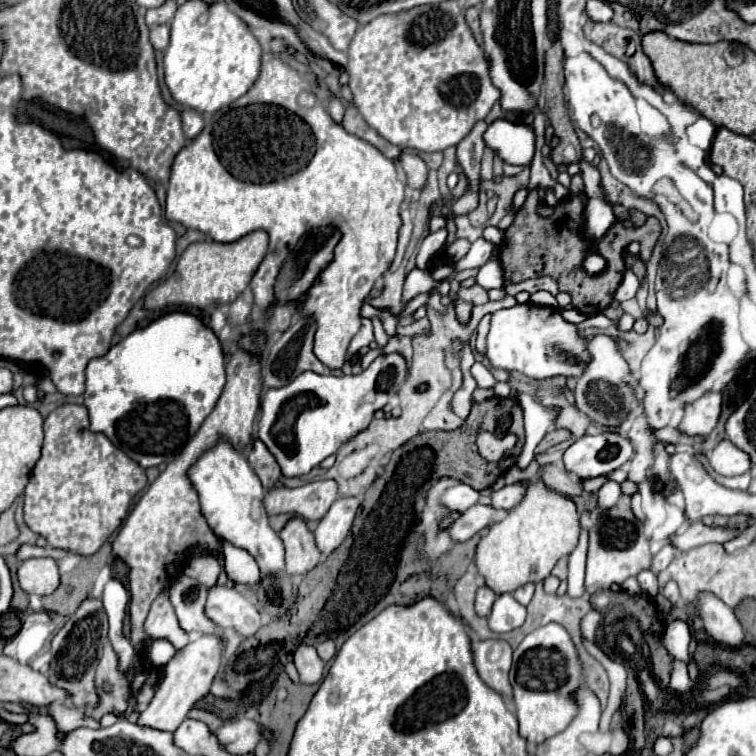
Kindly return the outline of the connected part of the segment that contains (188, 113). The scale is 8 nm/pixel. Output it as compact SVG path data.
M186 108L182 112L182 128L188 140L192 140L202 128L204 128L204 118L200 112L192 112L192 108Z

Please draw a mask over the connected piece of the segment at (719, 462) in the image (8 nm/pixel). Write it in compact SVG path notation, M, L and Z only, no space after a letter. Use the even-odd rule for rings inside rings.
M724 438L706 456L708 456L710 466L722 476L740 476L740 474L750 472L752 468L750 456L744 450L740 450L736 444L732 444L728 438Z

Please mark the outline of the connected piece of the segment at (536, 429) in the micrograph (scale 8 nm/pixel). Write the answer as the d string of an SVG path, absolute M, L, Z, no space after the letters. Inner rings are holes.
M520 394L518 402L524 410L524 424L526 424L526 444L524 444L522 454L518 458L518 466L526 468L530 464L530 460L534 458L536 446L540 444L540 440L544 438L548 428L554 424L556 410L550 410L542 404L536 404L532 400L532 396L528 396L528 394Z

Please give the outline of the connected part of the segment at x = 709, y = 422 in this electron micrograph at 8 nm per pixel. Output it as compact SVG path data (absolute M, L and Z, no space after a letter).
M710 392L702 396L700 400L686 406L684 418L678 428L690 436L696 436L696 434L708 436L718 424L720 406L722 406L722 396L718 392Z

